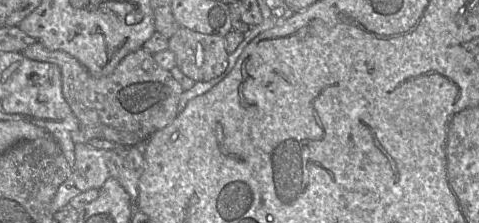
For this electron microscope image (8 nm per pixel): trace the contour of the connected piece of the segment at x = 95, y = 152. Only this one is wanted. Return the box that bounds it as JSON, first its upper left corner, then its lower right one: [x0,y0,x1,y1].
[73,143,144,202]

